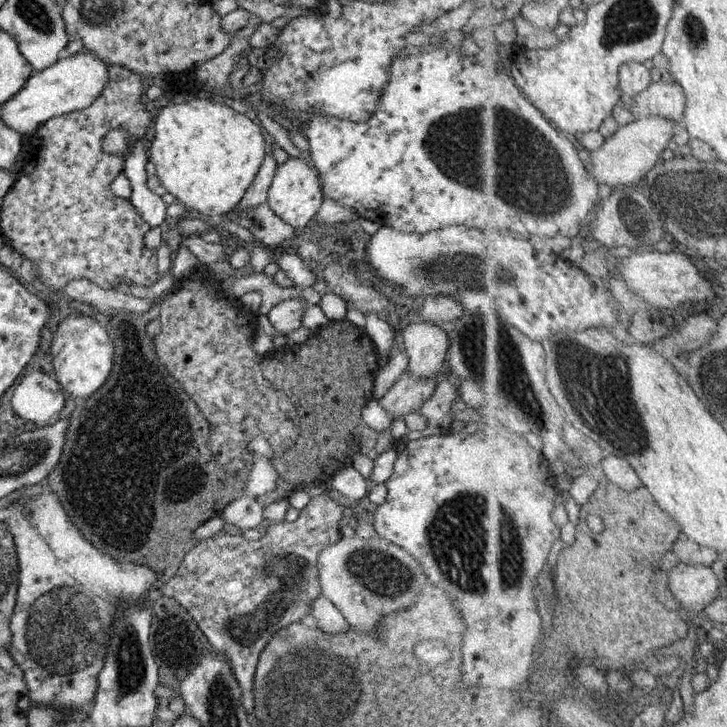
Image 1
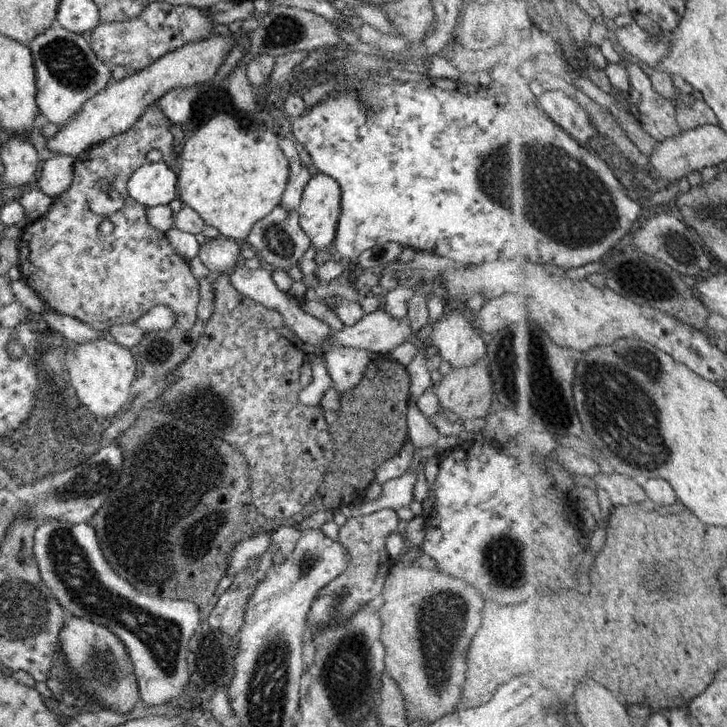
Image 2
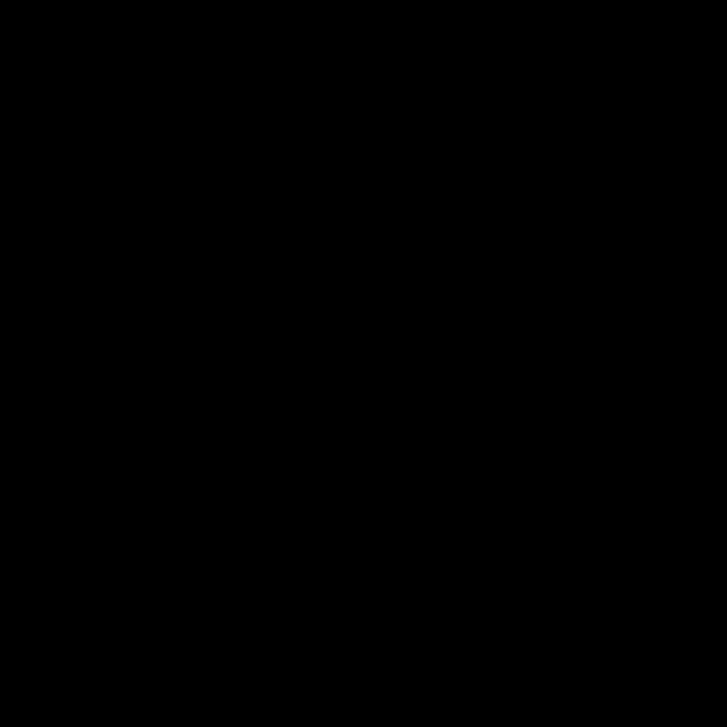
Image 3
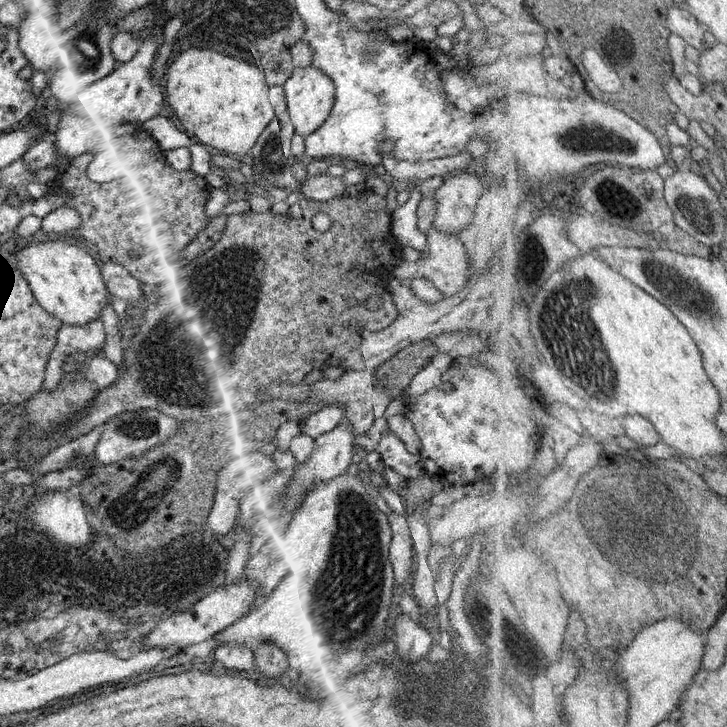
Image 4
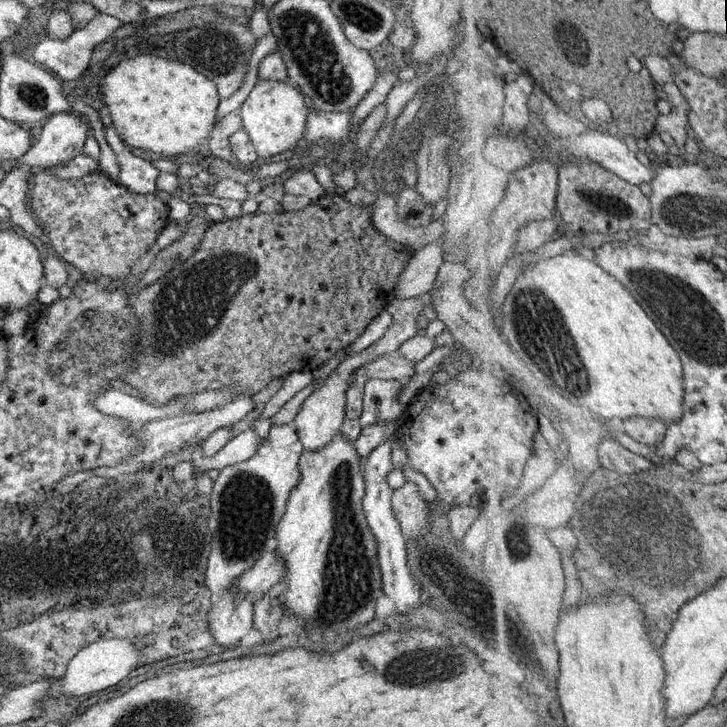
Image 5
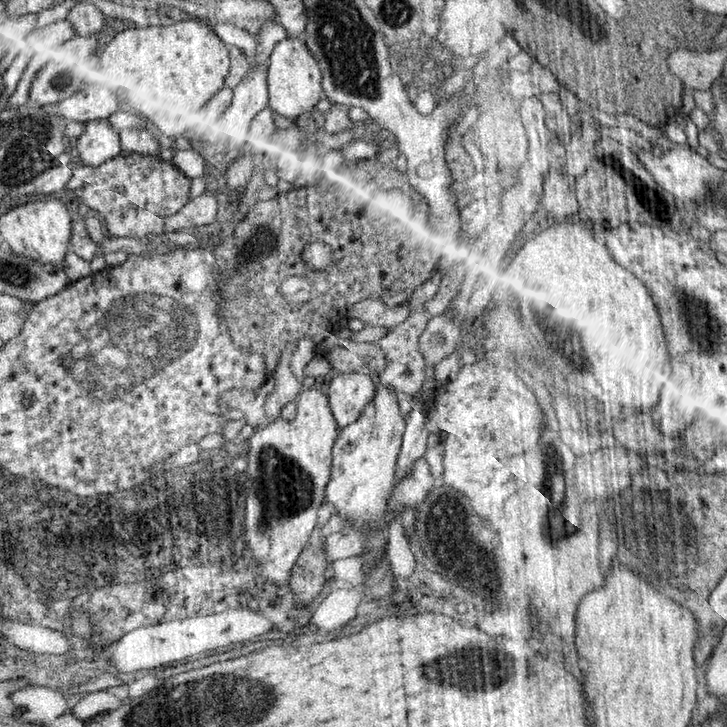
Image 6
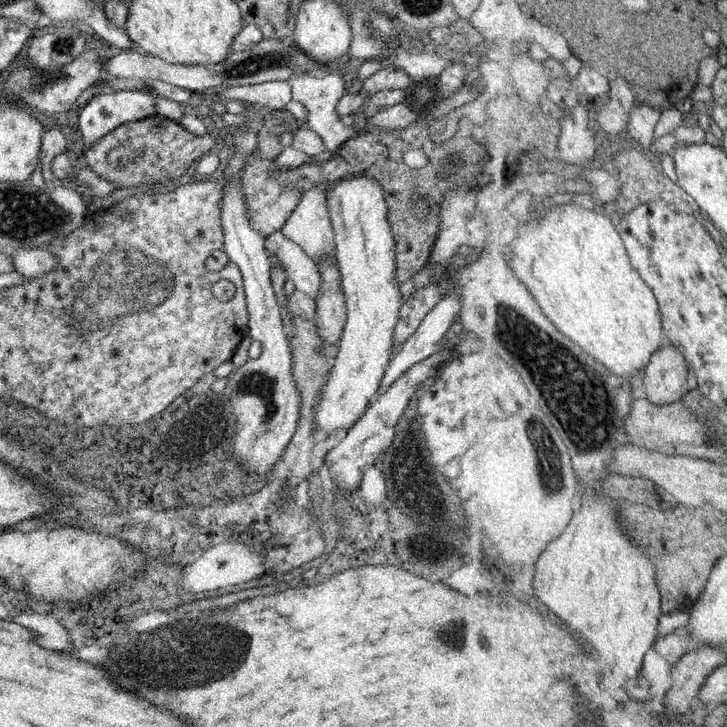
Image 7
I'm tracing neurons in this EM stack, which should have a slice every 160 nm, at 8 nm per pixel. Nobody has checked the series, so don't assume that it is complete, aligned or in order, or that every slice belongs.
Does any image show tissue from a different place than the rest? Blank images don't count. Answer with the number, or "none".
none

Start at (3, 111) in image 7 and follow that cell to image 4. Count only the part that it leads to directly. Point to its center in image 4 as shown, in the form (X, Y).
(66, 282)

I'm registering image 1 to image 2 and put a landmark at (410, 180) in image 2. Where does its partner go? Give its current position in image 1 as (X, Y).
(383, 152)

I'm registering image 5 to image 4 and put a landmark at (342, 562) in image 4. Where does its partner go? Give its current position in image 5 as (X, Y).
(331, 570)

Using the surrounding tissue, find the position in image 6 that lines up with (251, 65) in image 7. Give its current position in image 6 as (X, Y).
(237, 93)

